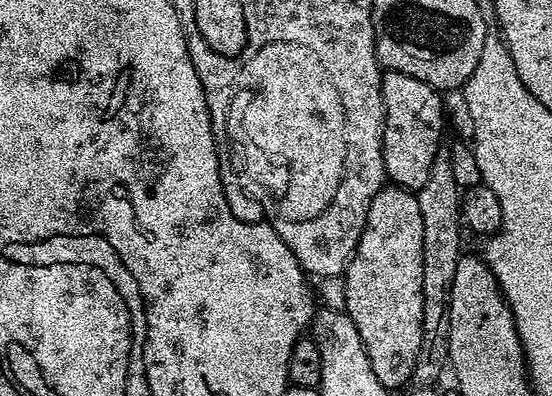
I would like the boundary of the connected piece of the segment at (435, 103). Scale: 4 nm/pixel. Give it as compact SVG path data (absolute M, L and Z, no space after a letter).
M384 70L380 83L384 105L384 173L391 185L419 192L426 180L430 180L434 160L442 150L440 137L444 134L444 102L440 99L443 98L441 91L397 70Z

